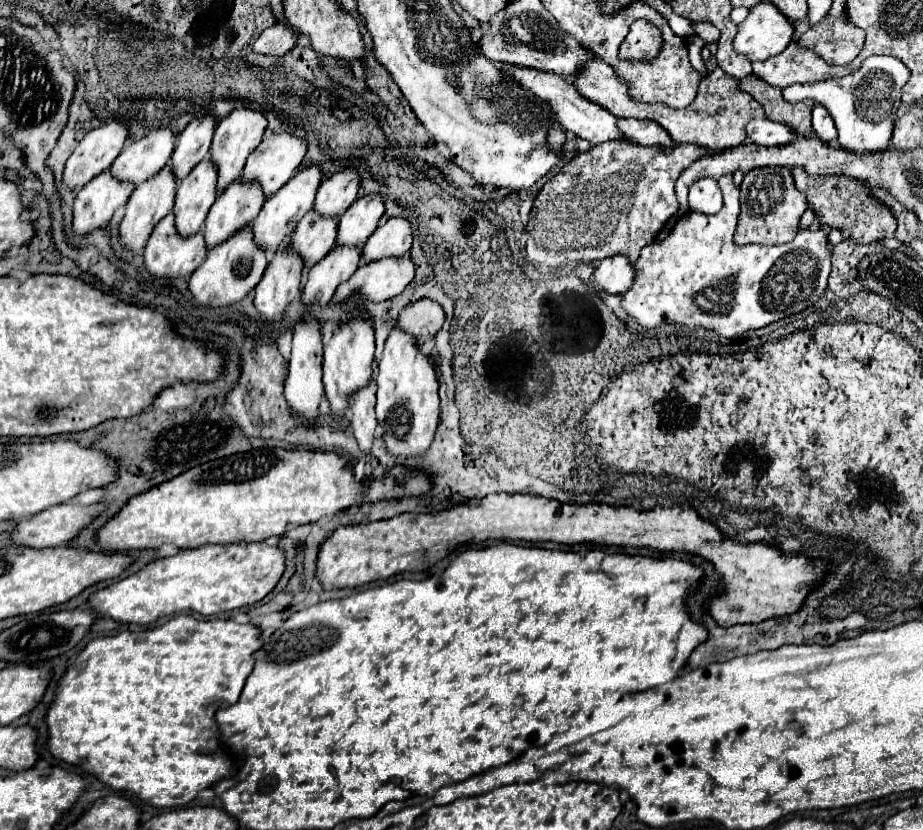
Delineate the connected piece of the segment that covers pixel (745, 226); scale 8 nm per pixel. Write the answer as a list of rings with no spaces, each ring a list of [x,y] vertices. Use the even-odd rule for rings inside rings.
[[[770,166],[770,168],[754,168],[744,176],[740,186],[740,222],[738,232],[734,236],[736,244],[784,244],[790,242],[800,230],[800,218],[808,208],[806,196],[796,188],[790,168]]]

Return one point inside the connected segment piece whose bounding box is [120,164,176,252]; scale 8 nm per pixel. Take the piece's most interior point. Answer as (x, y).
(151, 201)

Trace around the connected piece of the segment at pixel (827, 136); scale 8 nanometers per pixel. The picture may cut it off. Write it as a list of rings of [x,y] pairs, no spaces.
[[[816,104],[812,110],[812,126],[814,126],[814,134],[822,140],[822,142],[830,142],[836,138],[836,126],[832,116],[826,112],[826,108],[822,104]]]

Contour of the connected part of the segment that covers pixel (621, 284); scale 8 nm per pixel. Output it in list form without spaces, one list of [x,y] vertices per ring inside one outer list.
[[[618,254],[618,256],[610,256],[598,264],[598,268],[594,272],[594,282],[610,294],[622,294],[622,292],[626,292],[626,288],[630,288],[630,284],[634,282],[634,276],[636,276],[634,264],[630,264],[630,260],[626,260],[626,256]]]

